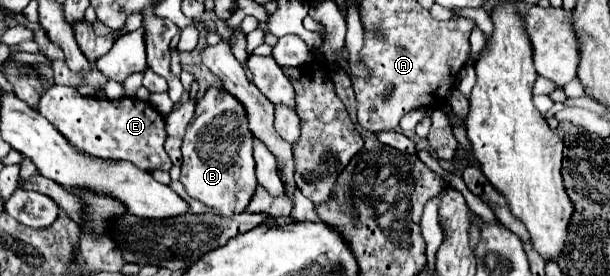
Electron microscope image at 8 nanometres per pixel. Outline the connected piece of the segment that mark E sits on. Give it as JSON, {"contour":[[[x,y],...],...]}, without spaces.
{"contour":[[[50,85],[40,99],[38,111],[78,149],[104,159],[126,159],[142,171],[172,167],[164,151],[166,129],[162,115],[148,103],[138,99],[94,99],[86,97],[74,87]]]}

